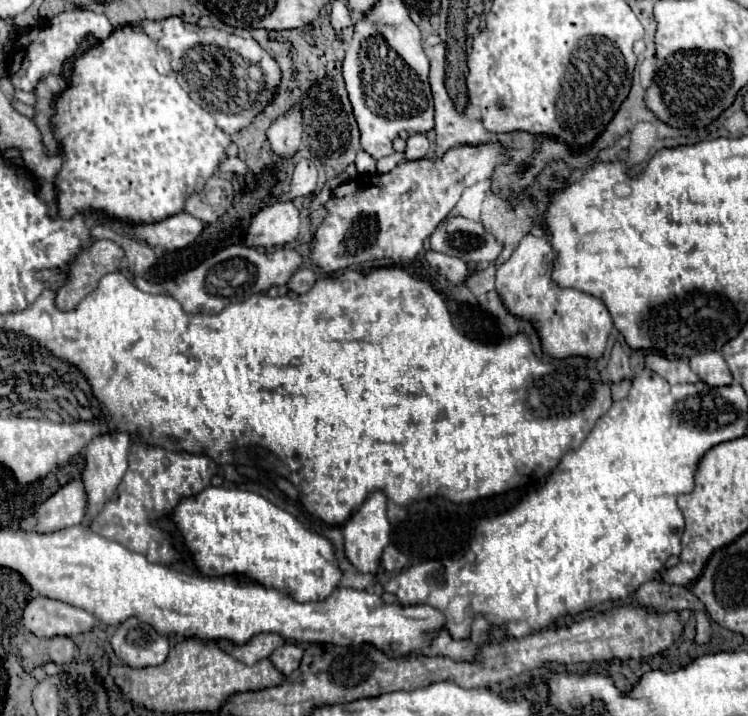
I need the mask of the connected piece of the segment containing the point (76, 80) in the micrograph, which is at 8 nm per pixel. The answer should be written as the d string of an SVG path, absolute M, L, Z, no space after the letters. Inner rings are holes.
M124 26L116 32L112 32L106 40L102 40L98 46L94 46L92 50L88 50L86 54L76 58L74 64L74 72L72 72L72 82L68 86L68 90L64 90L58 98L56 98L56 114L54 114L54 130L56 130L56 138L62 142L62 152L64 152L64 166L60 170L60 174L56 176L56 192L58 192L58 212L62 218L70 218L76 212L82 212L86 208L94 208L100 210L112 218L120 218L120 220L128 220L132 224L138 222L158 222L166 216L178 214L184 208L184 202L192 196L202 192L206 178L210 178L212 174L218 172L218 164L226 158L224 148L230 144L230 136L224 134L216 124L214 118L202 110L196 102L190 100L190 96L180 88L180 84L176 82L172 70L170 70L170 56L168 52L158 52L158 48L152 44L152 40L138 28L132 26ZM158 60L164 62L164 74L158 70Z

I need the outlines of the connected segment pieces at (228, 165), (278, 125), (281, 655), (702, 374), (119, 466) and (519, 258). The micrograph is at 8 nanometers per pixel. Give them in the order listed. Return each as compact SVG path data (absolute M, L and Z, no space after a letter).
M227 157L220 165L221 172L229 172L245 177L251 171L238 157Z
M296 102L288 108L288 112L272 122L268 128L268 140L276 156L292 158L302 142L304 132L304 102Z
M282 644L278 650L272 652L270 660L280 672L292 674L298 668L298 662L302 660L302 654L304 654L304 650L300 646L296 646L296 644Z
M708 350L706 354L694 354L694 358L690 358L690 368L708 386L732 384L732 374L728 370L728 364L716 350Z
M110 432L110 434L102 434L96 436L86 450L86 468L82 474L84 486L86 486L86 498L88 498L88 514L86 520L94 518L102 506L114 496L126 468L128 468L128 448L130 448L130 440L132 436L128 432Z
M526 234L512 256L498 268L496 290L512 314L534 320L544 344L544 352L552 358L600 358L612 330L610 312L600 298L574 288L562 288L552 280L556 256L558 254L546 236Z

